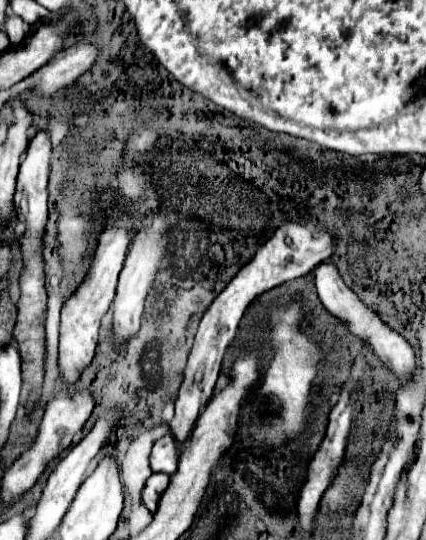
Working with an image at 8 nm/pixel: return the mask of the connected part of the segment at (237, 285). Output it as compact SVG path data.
M306 221L306 223L284 223L256 253L256 257L240 269L240 273L230 281L230 285L214 299L214 303L210 305L210 309L204 313L198 333L196 333L196 341L194 347L190 351L186 369L184 369L184 381L180 385L180 393L176 399L176 415L170 421L170 429L172 435L176 437L178 443L182 443L196 419L200 409L210 401L218 373L220 373L220 361L224 351L228 349L228 345L232 343L238 323L246 311L246 307L252 303L252 299L276 285L282 285L284 281L302 277L306 273L310 273L316 265L320 265L322 261L326 261L336 249L334 237L330 233L326 233L318 223L314 221Z

